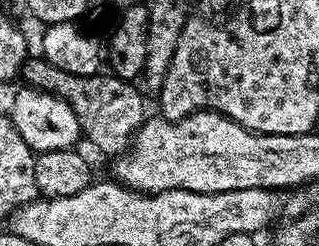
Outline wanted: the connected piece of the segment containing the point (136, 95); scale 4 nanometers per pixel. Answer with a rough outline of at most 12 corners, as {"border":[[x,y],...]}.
{"border":[[40,54],[29,88],[66,101],[83,139],[119,156],[144,125],[145,93],[111,74],[70,74]]}

